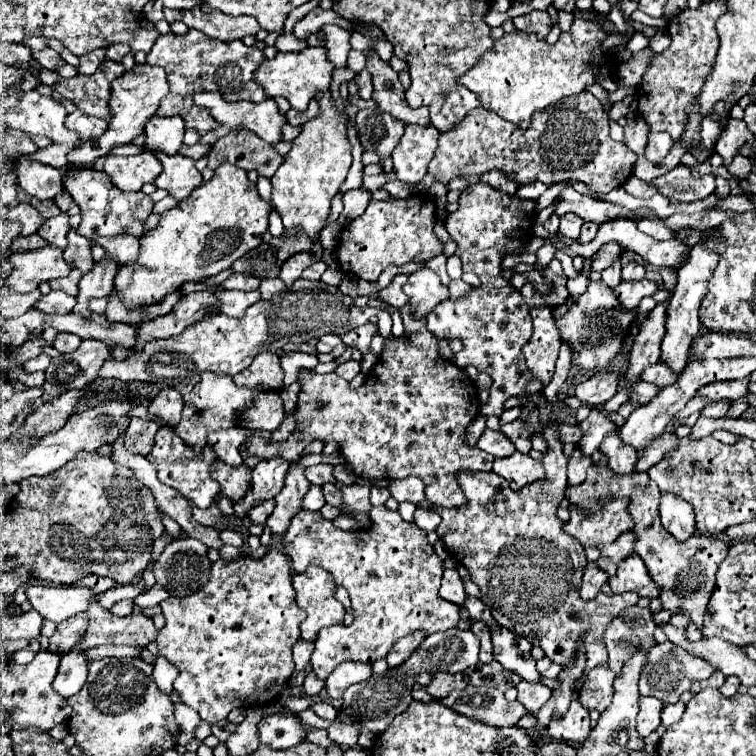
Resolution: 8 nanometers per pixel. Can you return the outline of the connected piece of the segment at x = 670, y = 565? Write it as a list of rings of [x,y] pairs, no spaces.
[[[591,467],[589,479],[579,487],[567,487],[565,495],[571,499],[573,505],[589,513],[603,497],[629,497],[631,499],[629,513],[635,519],[633,529],[636,534],[635,552],[645,561],[649,573],[653,575],[653,581],[661,587],[659,599],[663,603],[663,609],[669,609],[671,613],[685,613],[699,629],[703,627],[705,607],[715,589],[715,573],[719,569],[719,563],[727,557],[727,549],[729,549],[721,539],[709,535],[693,535],[689,541],[683,543],[675,541],[675,537],[671,537],[671,533],[667,533],[659,521],[657,507],[659,507],[661,491],[655,485],[655,481],[649,479],[647,473],[633,473],[605,481],[597,473],[597,469]]]

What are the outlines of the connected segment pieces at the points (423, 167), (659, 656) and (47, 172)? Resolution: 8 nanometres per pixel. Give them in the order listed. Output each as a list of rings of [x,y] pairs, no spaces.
[[[433,125],[405,127],[399,145],[391,153],[395,165],[393,169],[399,181],[415,185],[423,179],[423,175],[427,173],[427,165],[437,149],[437,139],[439,139],[439,131]]]
[[[665,641],[655,645],[649,653],[647,653],[647,665],[643,667],[641,673],[641,695],[651,695],[661,699],[663,703],[677,703],[681,693],[689,691],[693,681],[703,681],[707,677],[711,677],[711,665],[707,665],[701,657],[691,657],[689,653],[683,653],[683,649],[679,649],[677,645]]]
[[[19,157],[17,165],[19,165],[17,183],[27,195],[43,201],[63,193],[63,181],[61,181],[63,177],[59,169],[39,163],[31,157]]]

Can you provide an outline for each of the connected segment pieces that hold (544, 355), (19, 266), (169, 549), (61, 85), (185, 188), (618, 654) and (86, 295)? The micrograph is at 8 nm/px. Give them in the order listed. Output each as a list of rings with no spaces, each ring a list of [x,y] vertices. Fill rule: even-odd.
[[[531,307],[533,337],[523,347],[527,367],[535,377],[547,385],[555,373],[555,361],[559,357],[561,337],[555,329],[555,319],[549,307]]]
[[[47,245],[35,251],[15,251],[10,249],[7,261],[13,267],[13,273],[7,279],[19,293],[27,293],[37,289],[41,281],[49,281],[55,277],[67,277],[71,273],[71,265],[63,259],[63,249]]]
[[[187,537],[187,539],[171,541],[165,547],[161,557],[155,561],[153,573],[155,573],[157,583],[163,585],[173,597],[187,597],[205,585],[205,581],[209,577],[209,567],[211,567],[211,561],[207,559],[207,547],[203,543],[199,543],[197,539]]]
[[[105,59],[99,69],[93,75],[75,75],[71,79],[63,79],[55,71],[43,69],[41,73],[41,83],[51,87],[53,91],[59,91],[63,97],[71,99],[79,111],[91,117],[101,117],[101,119],[111,119],[107,101],[111,97],[109,87],[111,81],[121,77],[125,73],[123,65],[111,59]]]
[[[155,153],[159,157],[159,163],[163,165],[163,173],[157,177],[155,185],[159,189],[165,189],[171,197],[181,201],[183,197],[189,197],[191,191],[203,181],[201,173],[195,169],[195,161],[177,153],[177,155],[165,155]]]
[[[629,607],[621,611],[605,629],[605,645],[609,651],[609,667],[617,673],[623,667],[623,661],[631,655],[635,645],[647,645],[647,651],[653,647],[655,623],[649,609]]]
[[[105,253],[101,261],[97,261],[93,265],[93,269],[89,273],[83,275],[83,279],[79,281],[79,295],[77,295],[77,305],[73,309],[73,313],[79,313],[87,319],[91,319],[91,311],[87,309],[89,299],[93,297],[109,297],[111,295],[111,281],[115,279],[115,273],[118,271],[118,265],[109,255]]]

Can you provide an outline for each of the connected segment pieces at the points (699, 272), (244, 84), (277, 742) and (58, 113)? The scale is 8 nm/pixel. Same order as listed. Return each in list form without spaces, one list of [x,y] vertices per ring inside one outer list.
[[[709,229],[703,239],[691,249],[689,253],[689,259],[687,263],[677,271],[679,275],[679,283],[671,295],[671,301],[669,301],[669,307],[667,307],[667,321],[665,321],[665,337],[663,337],[663,343],[661,343],[661,357],[659,361],[669,365],[669,369],[673,373],[681,373],[687,365],[687,349],[693,341],[693,335],[697,335],[699,331],[699,317],[697,317],[697,311],[699,311],[699,305],[701,305],[701,299],[707,295],[707,281],[711,279],[711,273],[717,265],[717,257],[715,253],[707,253],[707,249],[703,249],[703,245],[711,239],[711,237],[719,237],[719,233],[715,233],[715,229]]]
[[[189,29],[185,35],[161,35],[147,55],[147,63],[163,67],[169,81],[169,93],[161,101],[157,115],[181,115],[185,127],[199,133],[215,129],[215,119],[209,115],[207,109],[197,109],[193,95],[199,91],[219,91],[223,97],[227,97],[227,101],[265,101],[267,97],[263,97],[263,89],[259,89],[259,85],[255,85],[253,81],[253,73],[263,59],[265,55],[257,47],[247,47],[241,41],[217,41],[207,37],[199,29]]]
[[[285,711],[283,715],[261,719],[259,739],[263,745],[271,745],[273,749],[289,749],[305,739],[305,727],[295,713]]]
[[[27,91],[15,107],[5,115],[5,123],[29,135],[45,135],[55,143],[75,145],[79,137],[65,127],[67,111],[53,97],[43,97],[37,91]]]

